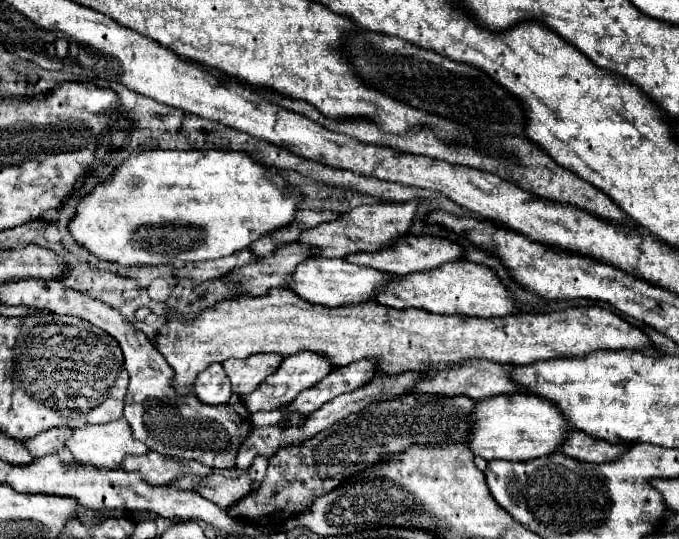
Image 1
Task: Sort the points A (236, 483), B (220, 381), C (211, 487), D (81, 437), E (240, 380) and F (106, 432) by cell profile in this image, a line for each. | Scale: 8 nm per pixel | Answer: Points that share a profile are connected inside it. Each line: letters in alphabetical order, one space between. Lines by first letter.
A C
B
D F
E

